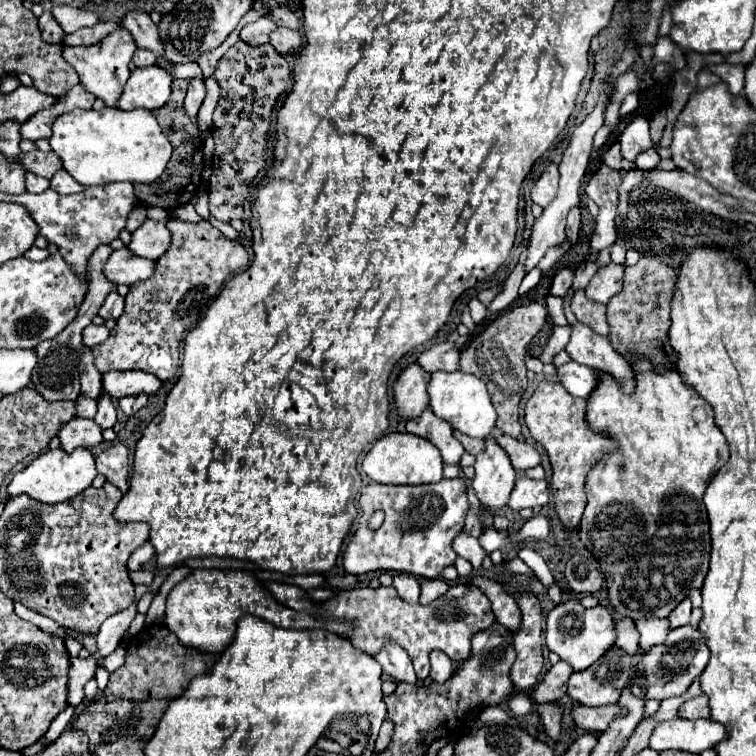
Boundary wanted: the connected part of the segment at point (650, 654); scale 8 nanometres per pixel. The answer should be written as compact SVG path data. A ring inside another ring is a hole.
M680 626L676 630L672 630L668 634L668 638L664 640L664 644L652 646L634 666L634 682L630 686L632 694L644 700L666 700L672 696L682 696L690 684L704 672L706 664L708 664L710 652L700 636L700 632L696 628L688 626ZM638 678L644 678L644 684L638 682Z

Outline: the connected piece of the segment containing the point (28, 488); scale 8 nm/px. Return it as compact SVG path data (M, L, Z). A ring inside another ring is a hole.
M76 448L72 454L66 454L64 450L48 450L44 454L40 454L36 460L32 460L22 472L14 474L12 482L8 484L6 492L8 496L20 496L26 494L38 502L46 502L46 504L58 504L64 500L72 500L74 496L78 496L80 492L84 492L94 476L96 476L96 466L94 466L94 456L90 450L86 448Z

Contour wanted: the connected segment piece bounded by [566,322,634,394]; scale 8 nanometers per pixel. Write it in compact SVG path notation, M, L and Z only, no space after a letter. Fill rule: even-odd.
M576 322L572 324L572 336L566 344L566 352L578 364L590 366L594 370L602 370L616 378L622 388L630 394L634 388L634 374L624 358L614 350L606 336L594 334L588 326Z

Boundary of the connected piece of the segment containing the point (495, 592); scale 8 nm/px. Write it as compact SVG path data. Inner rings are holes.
M474 576L468 582L478 586L490 598L498 624L504 624L510 630L520 626L520 610L516 606L516 600L512 596L508 596L496 580L490 580L490 578L484 578L484 576Z

